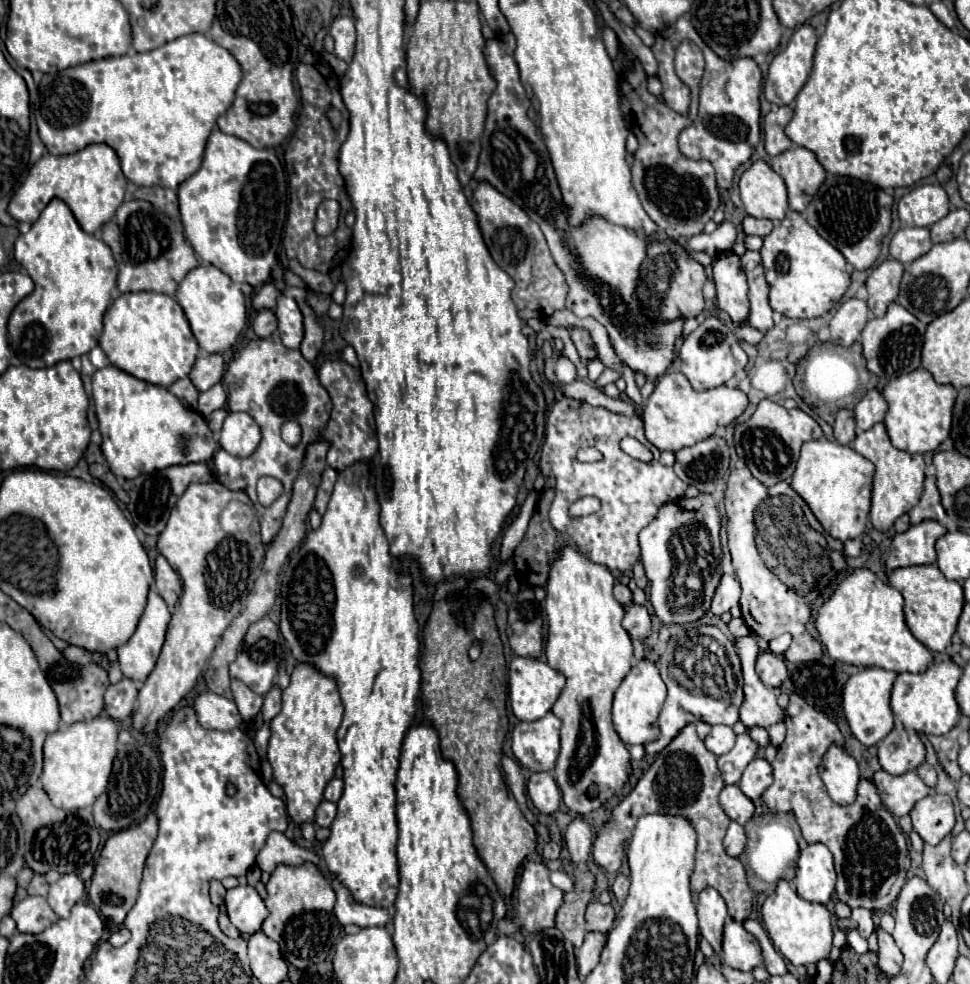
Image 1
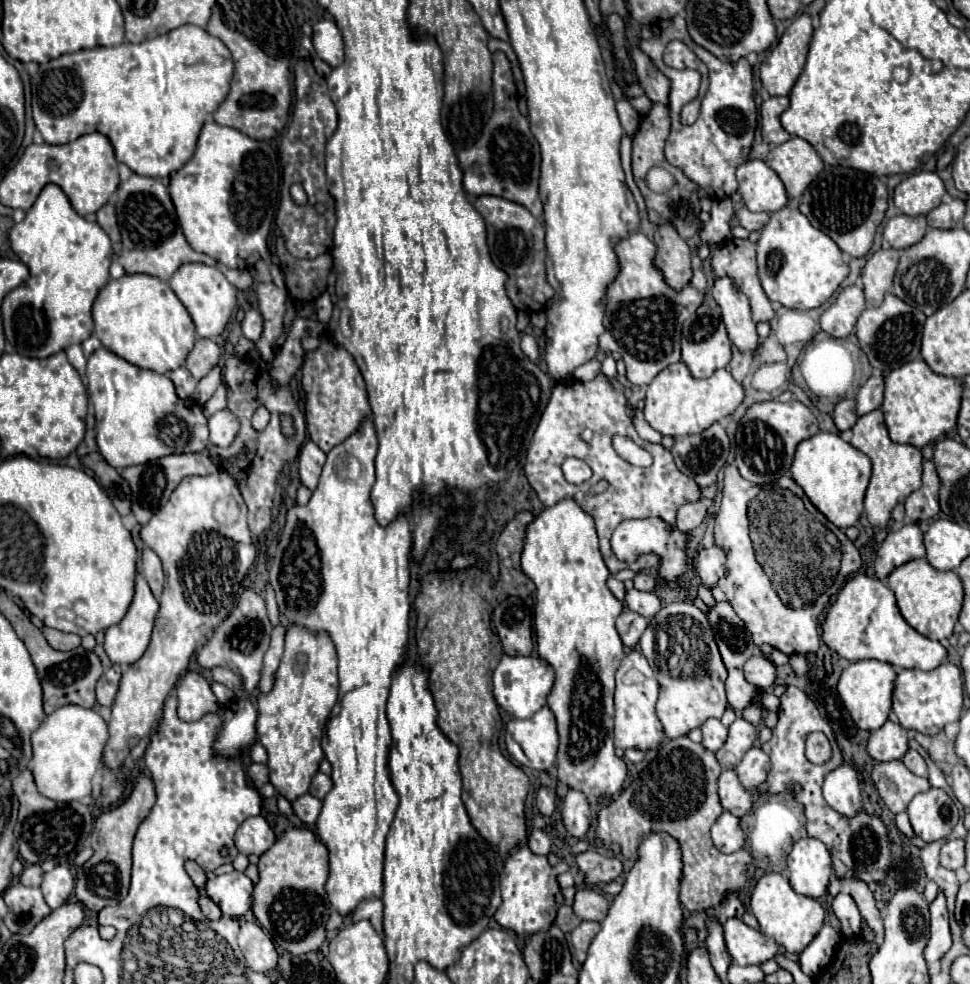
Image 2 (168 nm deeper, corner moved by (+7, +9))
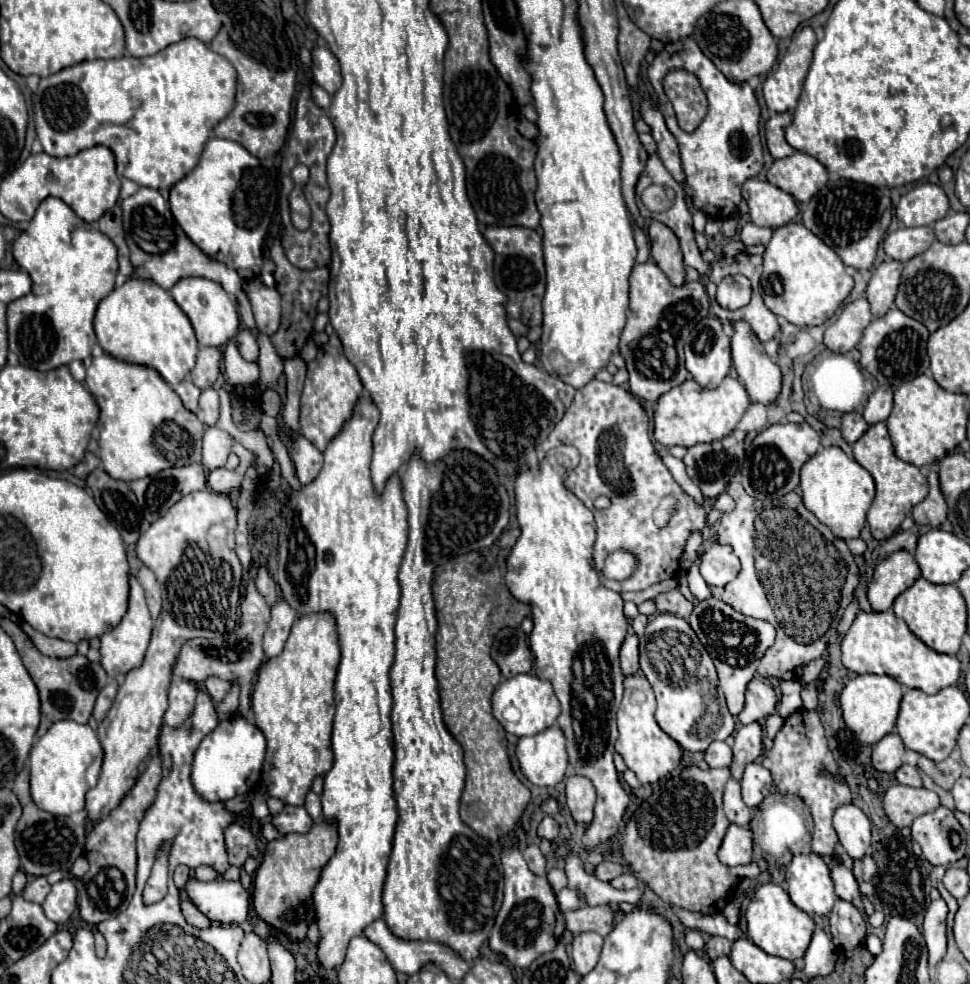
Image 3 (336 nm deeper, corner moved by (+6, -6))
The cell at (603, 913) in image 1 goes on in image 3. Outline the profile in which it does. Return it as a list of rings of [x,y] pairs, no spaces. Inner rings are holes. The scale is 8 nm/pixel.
[[[584,905],[578,911],[564,913],[564,921],[566,921],[566,929],[574,935],[584,931],[608,935],[614,927],[614,913],[608,905],[598,905],[598,907]]]

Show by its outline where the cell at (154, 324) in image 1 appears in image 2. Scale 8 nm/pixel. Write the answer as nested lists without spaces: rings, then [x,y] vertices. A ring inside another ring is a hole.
[[[125,274],[119,280],[111,280],[99,292],[99,296],[93,304],[93,322],[95,322],[93,334],[101,340],[101,344],[107,350],[111,350],[113,354],[121,356],[123,360],[127,360],[139,368],[147,368],[147,370],[153,370],[159,374],[167,374],[167,372],[183,366],[189,350],[195,344],[195,326],[191,322],[191,316],[187,314],[185,306],[175,296],[175,292],[169,288],[169,284],[163,280],[157,280],[155,276]]]

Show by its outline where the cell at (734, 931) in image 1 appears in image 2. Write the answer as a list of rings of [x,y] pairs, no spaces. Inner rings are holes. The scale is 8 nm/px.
[[[729,918],[723,924],[725,946],[731,960],[739,966],[761,964],[777,954],[777,944],[763,932],[749,928],[741,918]]]

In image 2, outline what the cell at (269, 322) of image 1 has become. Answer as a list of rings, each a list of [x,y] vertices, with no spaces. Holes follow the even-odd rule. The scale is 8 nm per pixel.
[[[251,308],[245,312],[245,318],[241,322],[243,326],[243,336],[251,342],[257,342],[261,338],[261,332],[263,332],[263,316],[257,308]]]

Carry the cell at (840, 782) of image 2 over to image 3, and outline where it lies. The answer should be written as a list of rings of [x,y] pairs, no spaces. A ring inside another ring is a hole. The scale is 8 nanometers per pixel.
[[[846,805],[834,813],[834,829],[846,853],[852,859],[862,859],[870,849],[870,819],[856,807]]]

